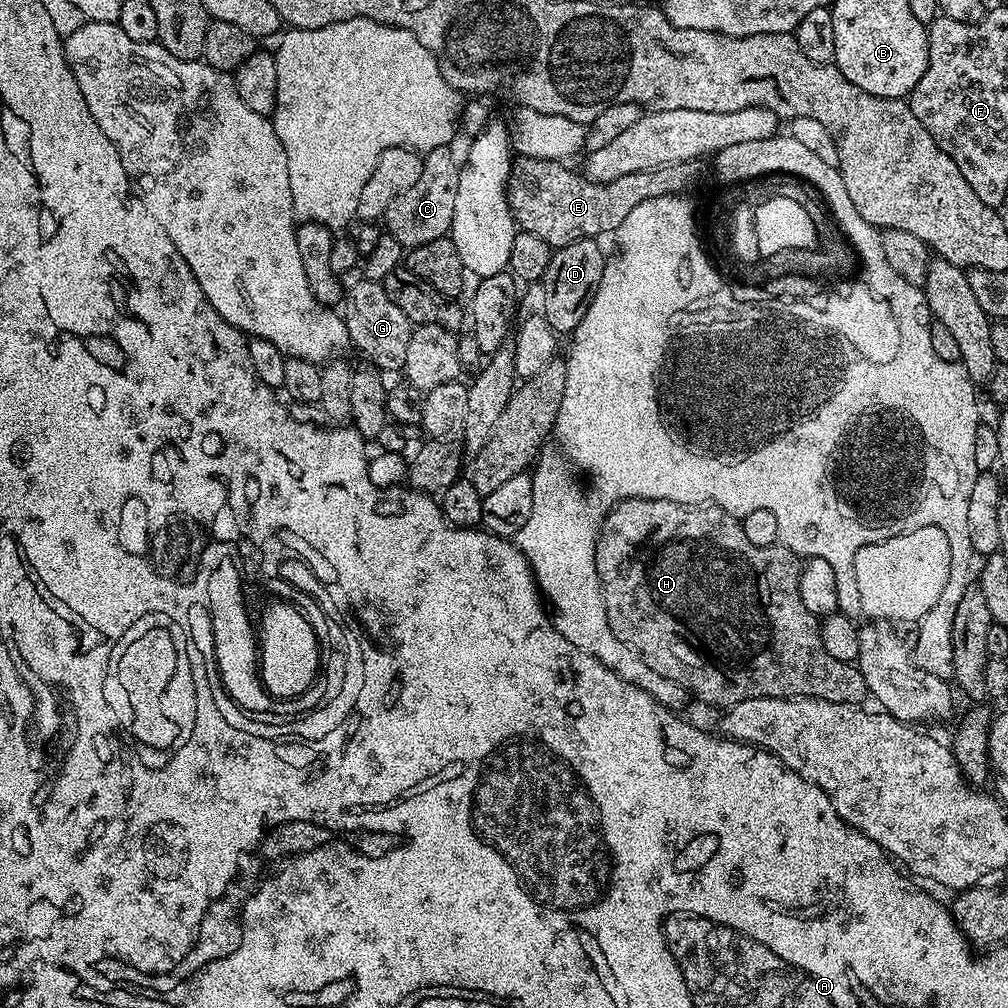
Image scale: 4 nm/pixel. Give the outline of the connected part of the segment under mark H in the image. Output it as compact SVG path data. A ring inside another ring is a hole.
M629 498L619 501L608 509L601 525L600 538L596 546L596 572L600 575L600 591L604 593L604 605L608 611L610 630L622 643L636 651L662 678L670 678L688 689L693 697L708 704L731 706L743 700L754 700L757 696L817 696L839 704L859 705L863 696L869 695L864 676L855 663L839 660L826 650L820 633L821 621L802 602L799 590L802 564L795 552L783 546L759 548L746 538L743 523L724 508L679 504L669 500L647 500Z

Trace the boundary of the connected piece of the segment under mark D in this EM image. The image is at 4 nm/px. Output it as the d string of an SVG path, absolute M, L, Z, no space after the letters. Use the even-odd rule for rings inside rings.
M596 238L570 242L570 246L553 251L552 261L542 281L544 308L542 314L557 334L571 334L582 322L590 302L596 297L604 277L606 255L600 249L601 241Z

